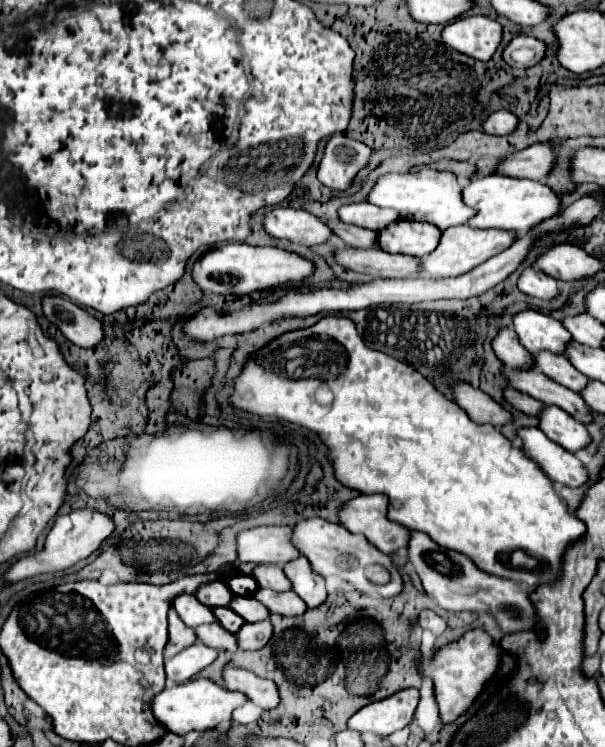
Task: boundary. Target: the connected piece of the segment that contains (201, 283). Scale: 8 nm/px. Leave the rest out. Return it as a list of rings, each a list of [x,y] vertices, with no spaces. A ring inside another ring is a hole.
[[[226,243],[216,249],[210,249],[198,261],[194,261],[192,279],[204,293],[248,295],[256,289],[276,287],[286,281],[302,281],[304,277],[310,277],[312,271],[314,265],[310,261],[278,247],[252,247],[246,243]]]

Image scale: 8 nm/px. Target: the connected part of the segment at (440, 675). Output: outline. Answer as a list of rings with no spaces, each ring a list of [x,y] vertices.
[[[472,629],[462,639],[442,647],[440,651],[434,653],[430,663],[422,661],[420,673],[430,675],[434,681],[440,717],[444,723],[454,721],[460,713],[464,713],[470,707],[470,703],[476,699],[488,677],[496,671],[496,667],[498,667],[498,649],[492,637],[482,629]]]

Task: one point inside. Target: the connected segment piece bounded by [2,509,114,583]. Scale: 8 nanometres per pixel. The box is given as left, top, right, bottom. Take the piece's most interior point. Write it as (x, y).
(74, 536)

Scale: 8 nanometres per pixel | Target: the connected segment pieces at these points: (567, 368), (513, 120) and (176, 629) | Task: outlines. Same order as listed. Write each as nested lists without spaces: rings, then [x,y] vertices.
[[[538,351],[532,355],[532,359],[534,359],[534,369],[538,369],[540,373],[548,375],[556,383],[572,391],[580,393],[580,389],[584,389],[584,381],[588,381],[588,377],[580,375],[580,371],[576,371],[564,355],[550,353],[550,351]]]
[[[494,111],[482,121],[482,131],[492,135],[508,135],[516,127],[518,117],[510,111]]]
[[[170,609],[170,629],[168,629],[168,643],[164,649],[164,657],[172,657],[176,655],[180,649],[186,649],[188,645],[192,645],[196,641],[194,631],[184,625],[184,621],[178,617],[178,613],[174,609]]]

